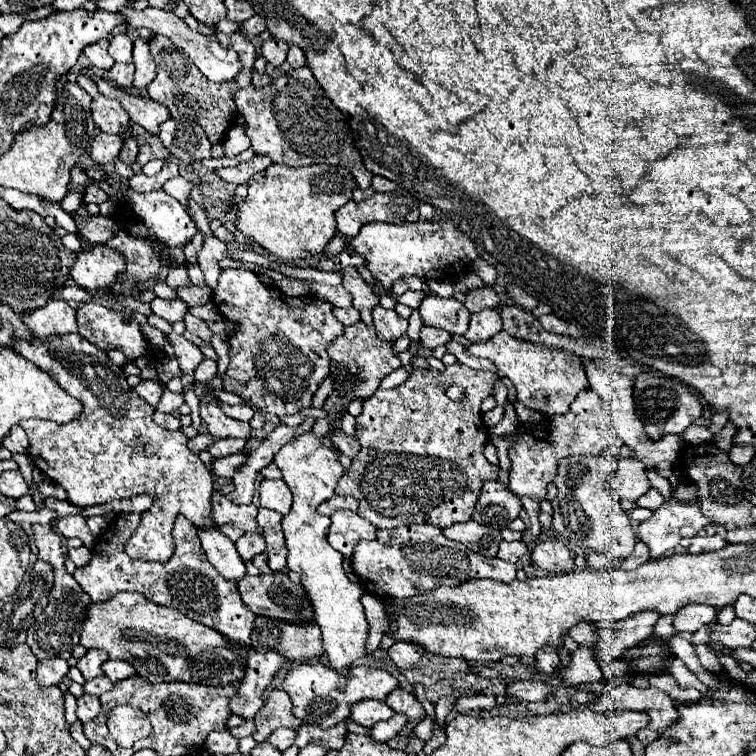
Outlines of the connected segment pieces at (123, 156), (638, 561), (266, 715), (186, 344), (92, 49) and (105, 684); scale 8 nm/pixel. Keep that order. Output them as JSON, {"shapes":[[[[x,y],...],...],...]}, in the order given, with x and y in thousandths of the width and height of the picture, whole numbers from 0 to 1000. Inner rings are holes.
{"shapes":[[[[169,181],[161,200],[159,200],[159,205],[156,205],[156,210],[175,218],[180,213],[180,208],[183,208],[183,189],[180,189],[177,181]]],[[[841,718],[841,724],[839,724],[836,734],[833,734],[831,739],[825,739],[825,742],[823,742],[823,753],[836,755],[836,753],[841,753],[841,750],[852,747],[854,742],[860,742],[860,726],[854,726],[854,721],[849,721],[849,718]]],[[[362,911],[349,935],[344,938],[344,943],[336,948],[339,956],[339,970],[333,972],[341,983],[352,980],[352,975],[369,962],[384,964],[394,964],[399,959],[399,954],[394,954],[386,946],[386,930],[384,930],[384,919],[378,914]]],[[[230,438],[222,443],[222,451],[230,459],[230,467],[233,467],[235,478],[238,478],[241,509],[249,512],[251,504],[257,501],[257,488],[265,483],[265,478],[270,475],[270,470],[265,467],[265,462],[254,451],[249,451],[243,443],[235,443]]],[[[140,52],[130,54],[127,60],[116,60],[116,62],[111,65],[111,73],[114,73],[114,75],[122,81],[122,86],[130,89],[130,91],[143,94],[143,91],[151,86],[151,78],[143,73],[143,54],[140,54]]],[[[130,896],[130,898],[119,898],[119,901],[114,901],[111,903],[111,914],[114,917],[119,917],[119,919],[127,919],[127,922],[132,922],[135,917],[140,917],[140,914],[146,914],[148,911],[148,901],[143,898],[143,896]]]]}

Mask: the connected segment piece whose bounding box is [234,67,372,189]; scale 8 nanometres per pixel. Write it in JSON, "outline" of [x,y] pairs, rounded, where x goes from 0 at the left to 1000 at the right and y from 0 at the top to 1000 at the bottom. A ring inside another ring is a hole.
{"outline":[[[407,89],[384,91],[352,115],[336,115],[331,110],[310,126],[310,136],[325,160],[325,179],[331,181],[339,205],[354,205],[362,216],[381,221],[415,216],[450,218],[468,231],[476,250],[489,247],[492,229],[481,221],[479,208],[468,194],[458,152],[431,128]]]}

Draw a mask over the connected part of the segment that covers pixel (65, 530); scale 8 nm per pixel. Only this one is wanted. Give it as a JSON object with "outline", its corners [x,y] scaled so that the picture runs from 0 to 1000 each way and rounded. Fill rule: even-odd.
{"outline":[[[93,680],[87,684],[82,684],[82,687],[77,687],[77,692],[71,694],[71,700],[74,700],[77,708],[85,708],[85,710],[103,710],[103,713],[108,713],[108,721],[114,721],[116,726],[122,726],[127,708],[116,700],[116,694],[114,693],[114,687],[106,680]]]}

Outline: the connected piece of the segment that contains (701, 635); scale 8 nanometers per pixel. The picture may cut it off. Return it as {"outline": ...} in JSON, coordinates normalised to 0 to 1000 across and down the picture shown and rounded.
{"outline":[[[948,815],[943,820],[943,824],[927,829],[923,835],[917,837],[914,852],[918,857],[921,857],[919,854],[925,854],[926,852],[934,851],[939,847],[937,839],[947,823],[948,823]]]}

